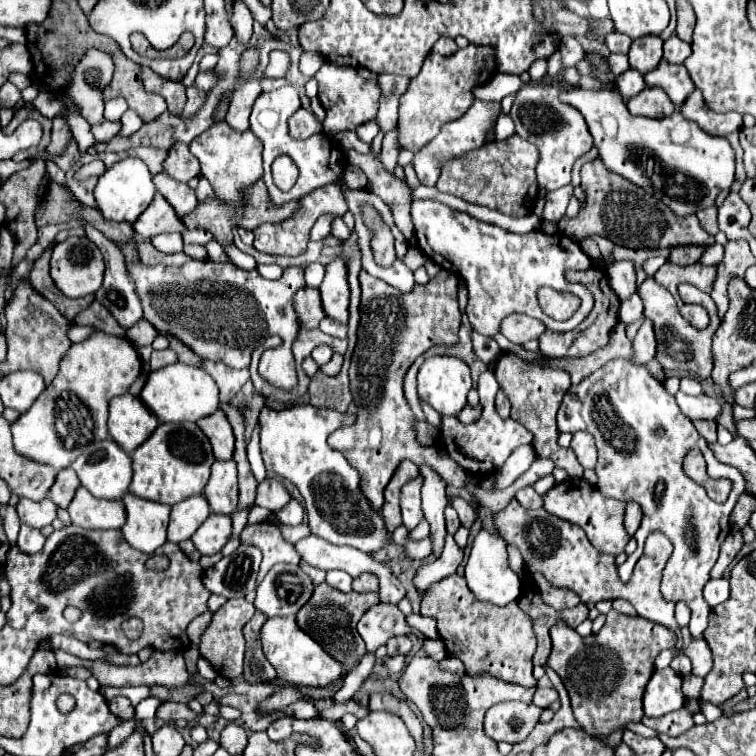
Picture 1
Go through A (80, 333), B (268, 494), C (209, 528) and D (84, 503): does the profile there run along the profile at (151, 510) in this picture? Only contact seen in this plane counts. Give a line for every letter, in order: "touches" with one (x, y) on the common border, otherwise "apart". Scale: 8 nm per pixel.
A: apart
B: apart
C: apart
D: touches (124, 511)

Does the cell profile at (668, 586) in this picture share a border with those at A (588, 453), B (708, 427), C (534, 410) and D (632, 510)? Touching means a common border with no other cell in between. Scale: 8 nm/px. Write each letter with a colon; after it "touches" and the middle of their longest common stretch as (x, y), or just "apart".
A: touches (594, 443)
B: touches (700, 433)
C: touches (558, 410)
D: touches (641, 514)

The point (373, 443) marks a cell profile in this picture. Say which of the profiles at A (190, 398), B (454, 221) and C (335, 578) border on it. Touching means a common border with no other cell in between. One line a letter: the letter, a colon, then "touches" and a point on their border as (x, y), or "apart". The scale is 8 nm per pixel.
A: apart
B: touches (451, 272)
C: apart

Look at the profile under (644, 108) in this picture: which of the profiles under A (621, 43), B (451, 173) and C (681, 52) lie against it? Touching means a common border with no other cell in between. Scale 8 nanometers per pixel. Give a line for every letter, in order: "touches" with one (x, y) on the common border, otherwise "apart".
A: apart
B: apart
C: apart

